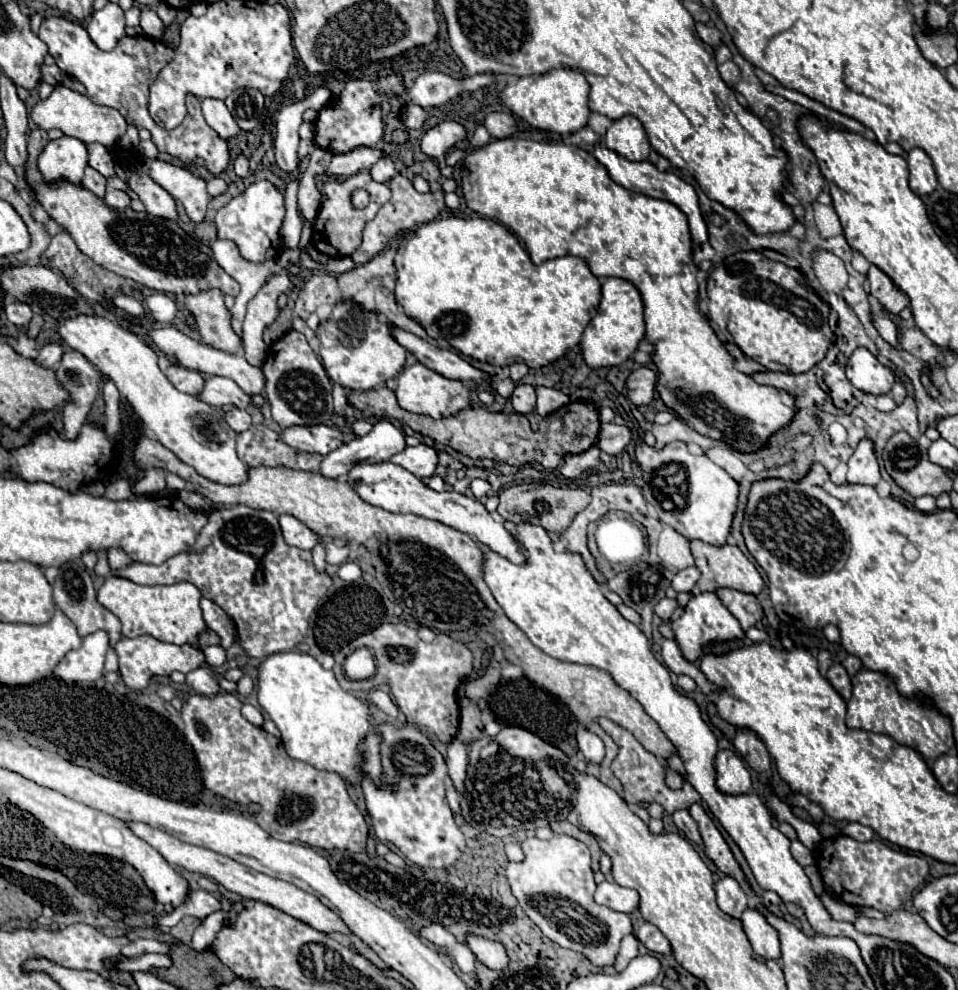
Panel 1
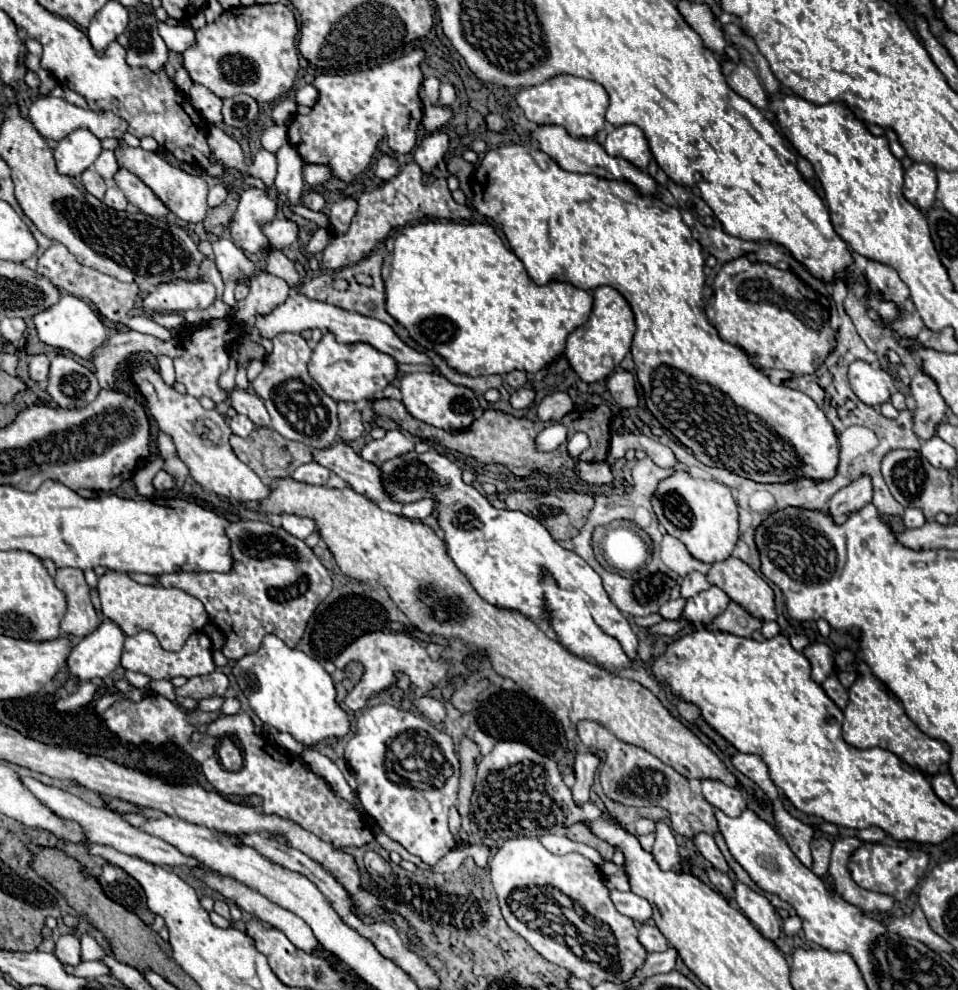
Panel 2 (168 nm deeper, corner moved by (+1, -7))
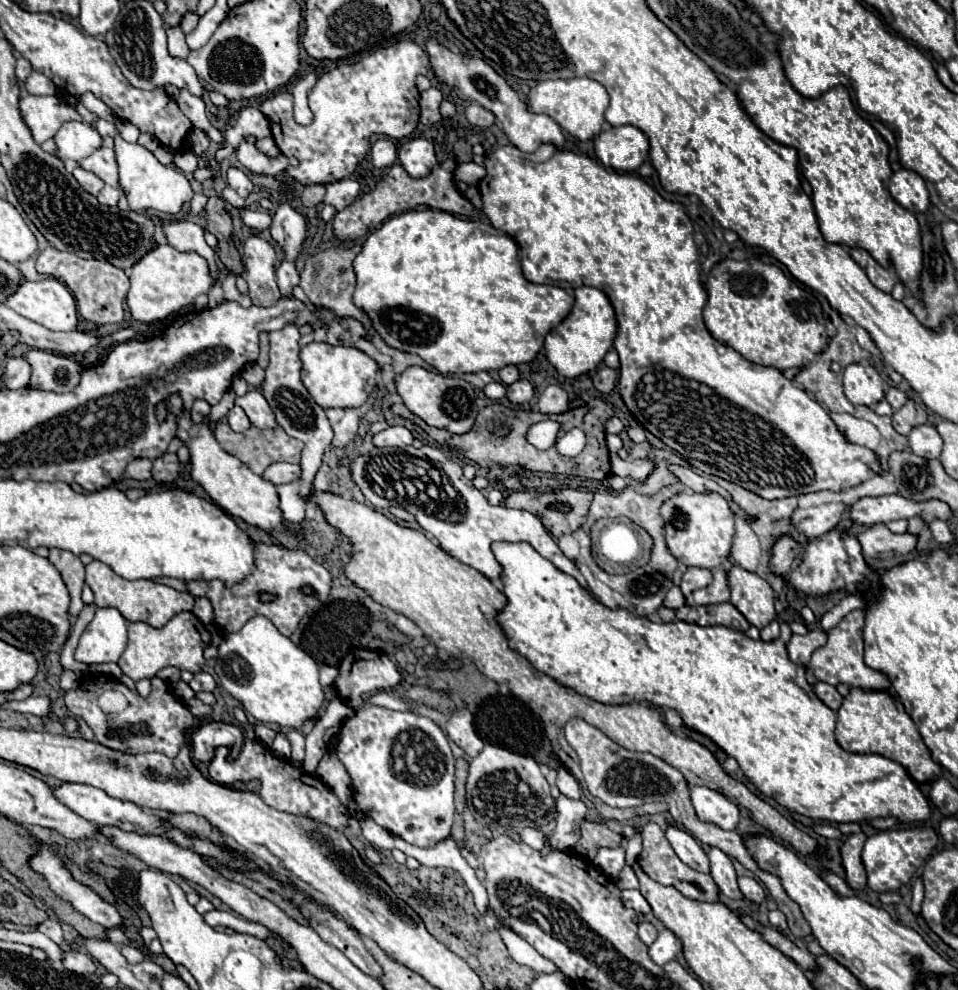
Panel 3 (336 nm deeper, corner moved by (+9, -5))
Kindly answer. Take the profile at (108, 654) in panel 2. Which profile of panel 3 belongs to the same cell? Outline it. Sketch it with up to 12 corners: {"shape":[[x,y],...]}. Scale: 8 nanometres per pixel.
{"shape":[[96,609],[74,651],[84,665],[118,661],[126,647],[126,619]]}

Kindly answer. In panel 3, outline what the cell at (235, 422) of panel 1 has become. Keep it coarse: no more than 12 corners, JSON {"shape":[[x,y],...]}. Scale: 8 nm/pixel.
{"shape":[[240,407],[228,413],[232,431],[246,431],[250,421]]}

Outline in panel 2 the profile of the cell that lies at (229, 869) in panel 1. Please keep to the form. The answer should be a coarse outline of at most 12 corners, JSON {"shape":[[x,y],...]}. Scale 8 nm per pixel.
{"shape":[[32,777],[22,785],[84,839],[154,865],[202,867],[104,807]]}

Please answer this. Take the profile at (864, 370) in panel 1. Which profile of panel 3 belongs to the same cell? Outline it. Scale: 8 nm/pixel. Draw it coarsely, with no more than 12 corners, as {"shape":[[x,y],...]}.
{"shape":[[872,365],[844,369],[844,395],[874,407],[884,399],[884,381]]}

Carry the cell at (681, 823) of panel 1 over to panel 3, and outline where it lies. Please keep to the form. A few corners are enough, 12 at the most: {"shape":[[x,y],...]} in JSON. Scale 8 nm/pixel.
{"shape":[[712,847],[710,873],[720,891],[742,899],[728,855]]}

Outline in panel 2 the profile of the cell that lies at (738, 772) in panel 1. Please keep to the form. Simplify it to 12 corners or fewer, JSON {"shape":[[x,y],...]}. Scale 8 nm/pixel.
{"shape":[[702,781],[702,795],[728,817],[746,809],[742,791]]}

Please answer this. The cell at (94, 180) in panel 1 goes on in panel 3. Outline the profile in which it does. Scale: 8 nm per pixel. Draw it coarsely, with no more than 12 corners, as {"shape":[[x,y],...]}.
{"shape":[[76,167],[72,171],[88,193],[98,195],[104,181],[94,173]]}

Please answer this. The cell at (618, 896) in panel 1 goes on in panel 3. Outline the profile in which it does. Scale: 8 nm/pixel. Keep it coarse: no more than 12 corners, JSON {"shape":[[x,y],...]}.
{"shape":[[636,889],[622,891],[624,907],[650,913],[650,905]]}

